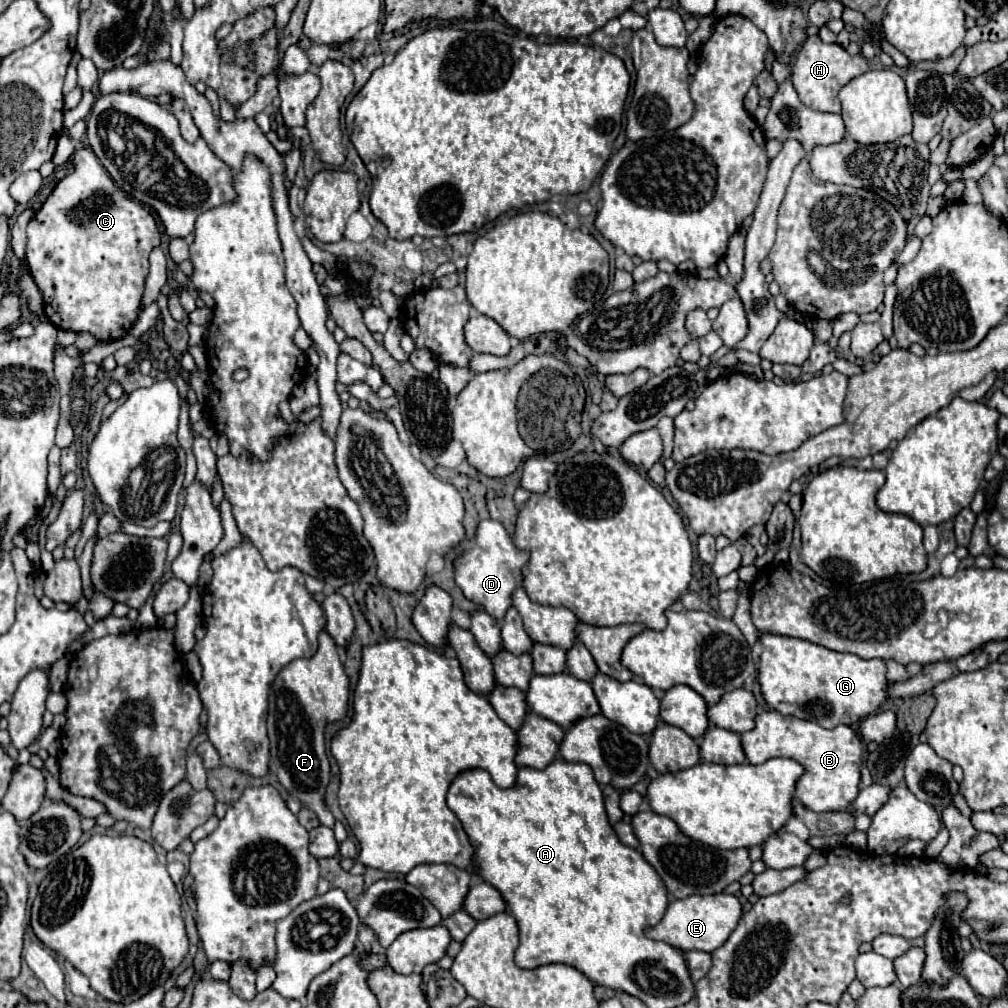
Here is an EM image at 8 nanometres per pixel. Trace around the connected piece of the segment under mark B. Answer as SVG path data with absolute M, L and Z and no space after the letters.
M777 710L757 714L755 728L741 734L743 750L749 762L767 762L775 756L797 760L805 766L805 776L797 782L797 800L813 812L841 812L847 810L859 794L863 742L851 726L839 724L835 728L821 728L815 722L783 718Z

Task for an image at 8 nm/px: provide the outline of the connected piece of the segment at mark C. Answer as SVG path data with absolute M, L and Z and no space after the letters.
M77 150L69 162L73 164L73 172L55 186L27 226L25 260L43 294L45 314L53 326L73 332L91 332L97 340L109 342L127 334L137 320L145 278L149 274L149 252L159 246L159 228L149 208L127 196L113 182L93 150Z

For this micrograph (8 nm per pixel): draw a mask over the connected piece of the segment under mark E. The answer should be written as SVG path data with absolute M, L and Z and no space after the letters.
M711 894L711 896L689 896L683 900L671 900L659 926L647 930L651 940L661 940L681 950L705 950L713 952L727 942L727 936L737 928L743 916L741 902L729 894Z

